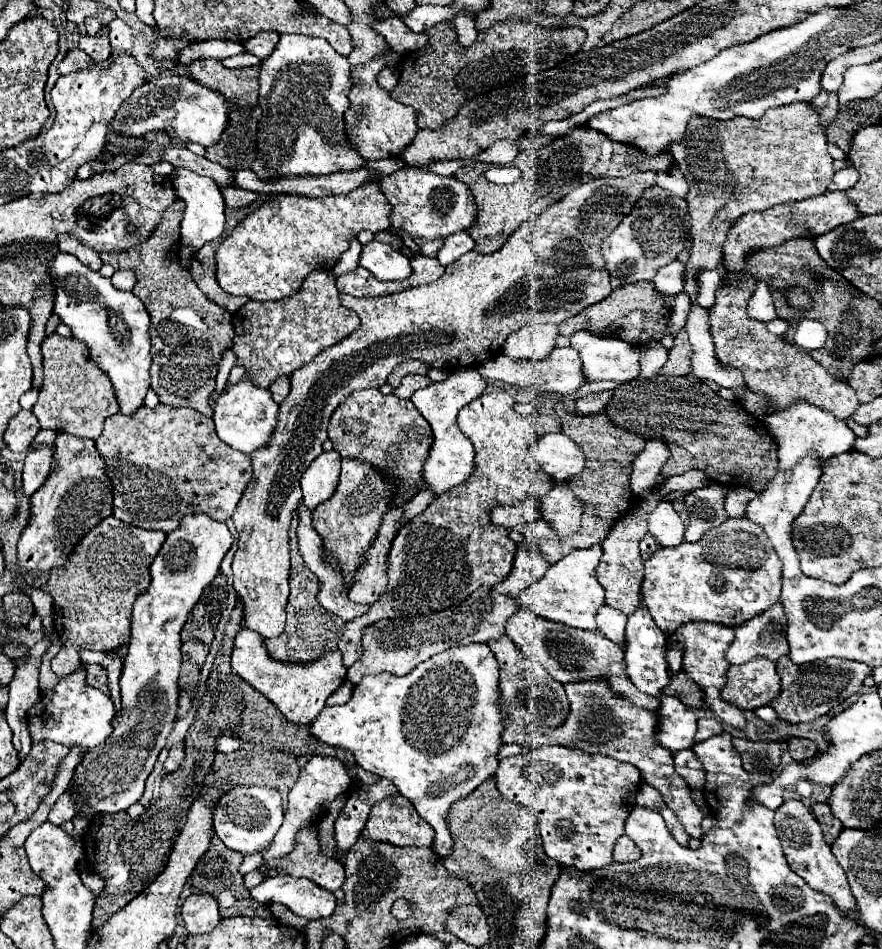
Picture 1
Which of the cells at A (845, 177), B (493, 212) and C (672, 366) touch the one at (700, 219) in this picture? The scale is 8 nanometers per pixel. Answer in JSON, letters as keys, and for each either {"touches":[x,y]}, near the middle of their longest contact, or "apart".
{"A":{"touches":[830,181]},"B":{"touches":[671,157]},"C":{"touches":[691,351]}}

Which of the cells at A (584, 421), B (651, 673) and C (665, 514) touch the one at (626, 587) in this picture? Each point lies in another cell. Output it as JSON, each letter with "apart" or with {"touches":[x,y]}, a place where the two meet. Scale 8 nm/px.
{"A":{"touches":[617,521]},"B":{"touches":[636,609]},"C":{"touches":[647,523]}}

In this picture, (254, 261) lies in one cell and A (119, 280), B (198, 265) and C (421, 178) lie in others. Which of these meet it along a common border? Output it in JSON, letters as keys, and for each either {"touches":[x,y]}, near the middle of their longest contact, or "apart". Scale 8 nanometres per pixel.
{"A":"apart","B":{"touches":[217,280]},"C":{"touches":[387,201]}}

